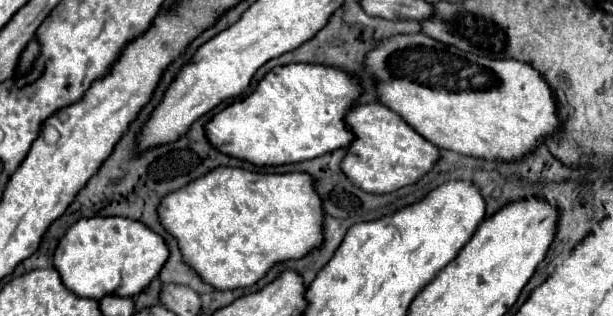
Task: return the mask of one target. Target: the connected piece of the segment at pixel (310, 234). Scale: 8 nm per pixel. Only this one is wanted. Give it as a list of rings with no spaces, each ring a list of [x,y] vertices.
[[[217,168],[215,172],[209,172],[207,176],[203,176],[203,180],[195,180],[195,184],[187,184],[187,188],[181,188],[179,192],[171,192],[163,198],[161,206],[159,206],[159,218],[161,224],[177,238],[181,254],[185,258],[185,262],[199,272],[199,276],[211,284],[217,290],[235,290],[235,288],[249,288],[255,286],[261,278],[267,276],[267,272],[279,264],[279,262],[287,262],[287,260],[299,260],[305,258],[307,254],[311,254],[313,250],[323,246],[323,204],[321,198],[315,190],[315,178],[311,178],[305,172],[287,172],[287,174],[259,174],[259,172],[249,172],[243,168]]]

